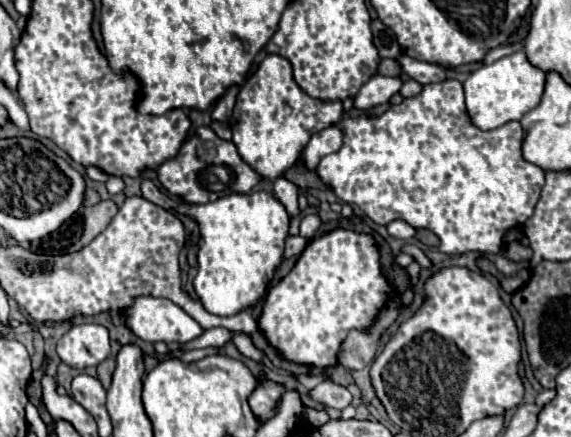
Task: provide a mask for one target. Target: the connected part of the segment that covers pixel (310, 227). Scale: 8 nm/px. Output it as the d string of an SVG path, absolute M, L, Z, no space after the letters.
M318 214L306 215L300 222L299 234L303 238L313 238L315 232L319 230L319 226L321 226L321 218Z

